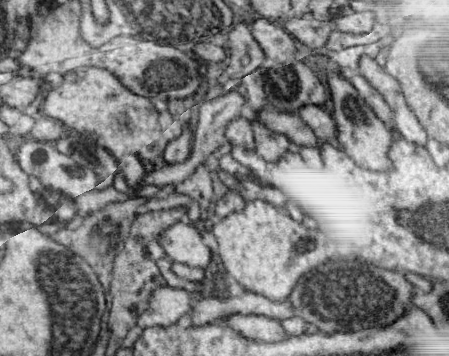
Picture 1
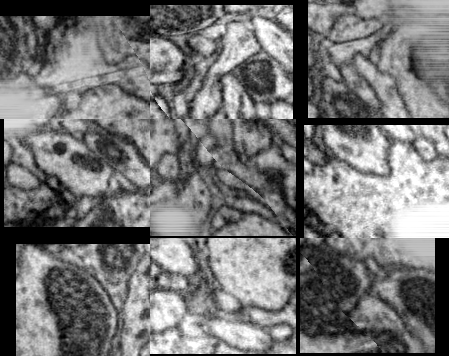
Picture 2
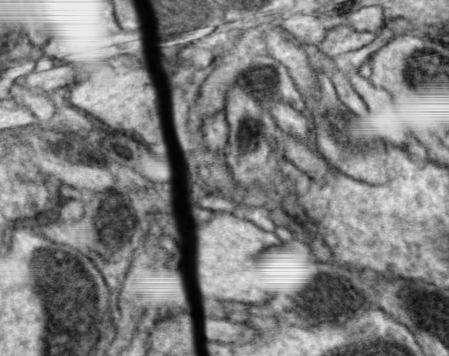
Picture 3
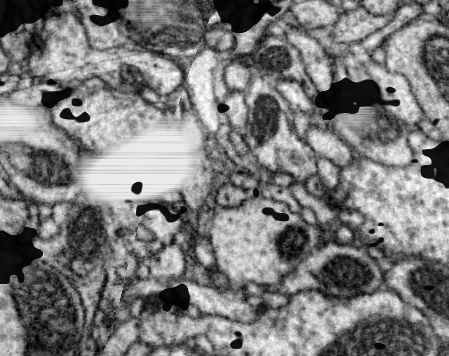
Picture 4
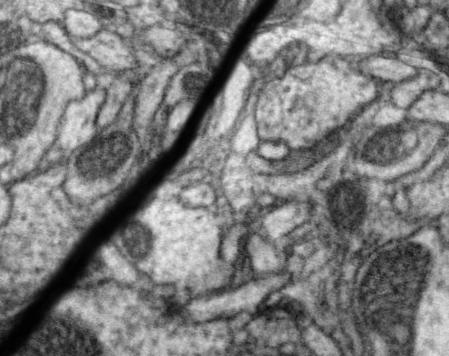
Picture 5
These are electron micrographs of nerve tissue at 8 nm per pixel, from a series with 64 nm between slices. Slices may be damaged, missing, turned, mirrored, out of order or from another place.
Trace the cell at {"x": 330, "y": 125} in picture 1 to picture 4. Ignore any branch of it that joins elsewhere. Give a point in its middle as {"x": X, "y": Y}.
{"x": 293, "y": 92}

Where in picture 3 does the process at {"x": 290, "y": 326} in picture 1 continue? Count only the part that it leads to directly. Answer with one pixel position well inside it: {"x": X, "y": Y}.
{"x": 259, "y": 323}

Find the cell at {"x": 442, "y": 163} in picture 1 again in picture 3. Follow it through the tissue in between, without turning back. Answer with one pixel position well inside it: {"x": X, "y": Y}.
{"x": 416, "y": 149}

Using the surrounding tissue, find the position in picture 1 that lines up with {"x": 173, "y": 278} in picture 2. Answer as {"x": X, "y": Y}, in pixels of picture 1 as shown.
{"x": 179, "y": 266}

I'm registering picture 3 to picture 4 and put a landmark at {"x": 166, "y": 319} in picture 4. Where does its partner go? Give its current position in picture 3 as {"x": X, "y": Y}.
{"x": 181, "y": 328}

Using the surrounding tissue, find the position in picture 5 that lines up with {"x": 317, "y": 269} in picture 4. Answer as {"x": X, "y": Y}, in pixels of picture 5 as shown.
{"x": 110, "y": 265}

